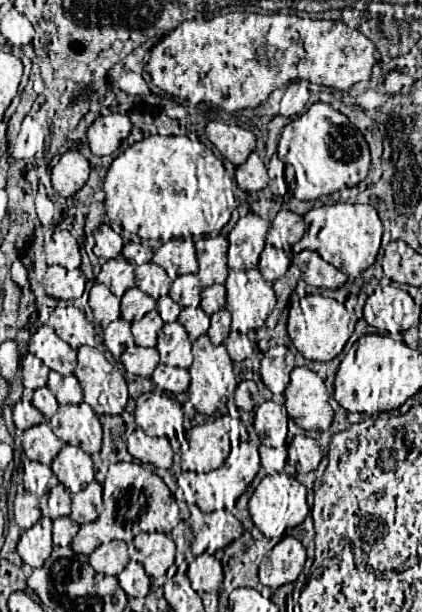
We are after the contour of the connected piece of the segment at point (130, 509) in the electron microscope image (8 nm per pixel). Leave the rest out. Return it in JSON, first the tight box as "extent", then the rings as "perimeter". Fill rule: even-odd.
{"extent":[71,463,181,555],"perimeter":[[[115,463],[109,467],[103,483],[103,507],[105,509],[97,517],[97,521],[81,525],[79,533],[73,537],[71,547],[75,553],[91,555],[103,543],[109,543],[113,539],[131,541],[141,531],[169,533],[181,521],[179,507],[169,487],[159,475],[153,473],[153,469],[141,463]]]}

